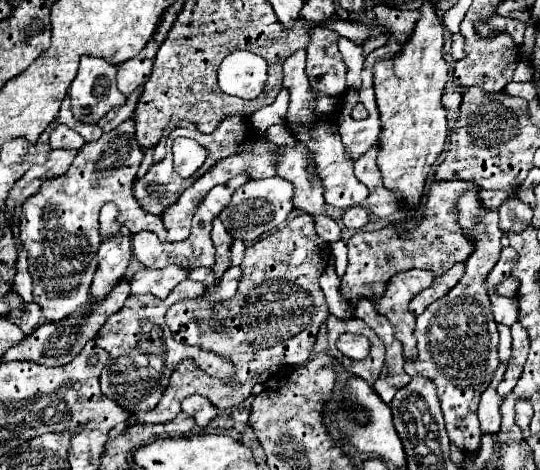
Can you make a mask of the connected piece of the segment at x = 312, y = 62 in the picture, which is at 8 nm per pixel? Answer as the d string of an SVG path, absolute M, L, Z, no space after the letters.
M313 25L307 45L307 77L317 93L341 95L345 91L347 65L337 49L339 35L323 25Z

